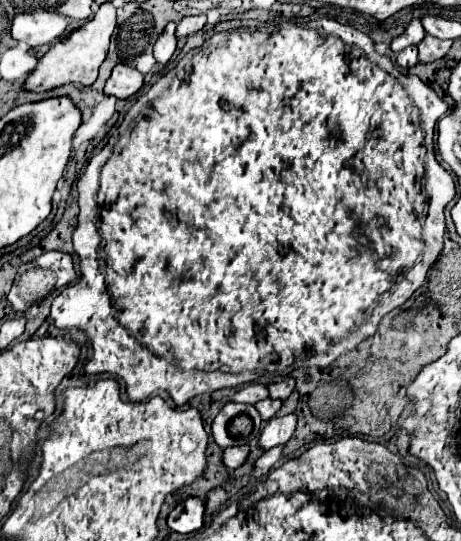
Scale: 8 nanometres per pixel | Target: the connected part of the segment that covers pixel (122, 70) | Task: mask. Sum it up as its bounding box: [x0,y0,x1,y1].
[104,64,144,100]

